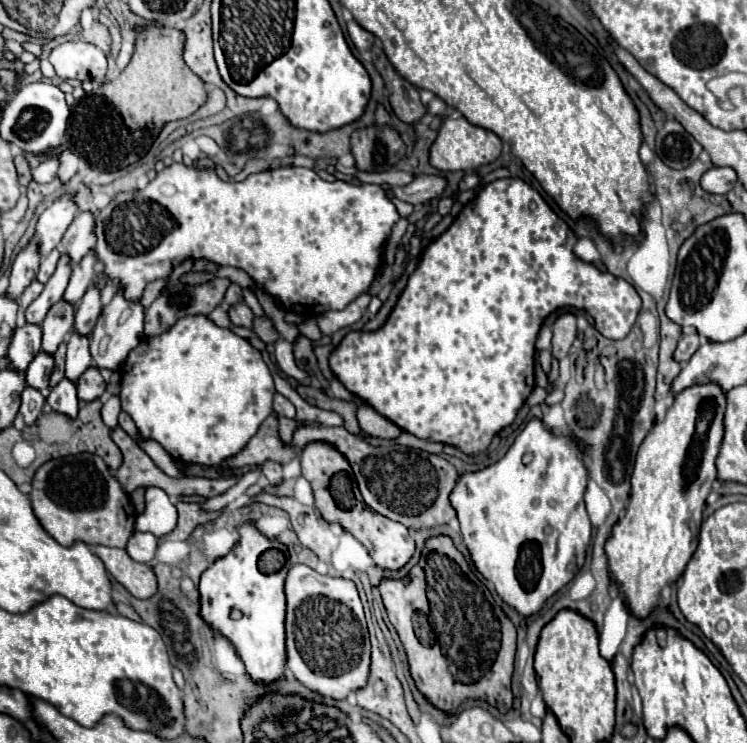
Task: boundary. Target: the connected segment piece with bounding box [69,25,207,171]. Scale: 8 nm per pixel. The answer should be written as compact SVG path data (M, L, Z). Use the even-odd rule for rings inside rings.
M157 25L137 27L135 53L133 53L129 65L117 77L113 77L111 81L107 81L105 85L101 85L97 89L99 95L103 95L105 99L81 99L71 107L71 117L69 117L71 151L79 157L85 157L97 169L117 171L117 169L123 169L123 167L139 161L141 155L145 155L145 151L151 147L153 139L159 135L159 131L165 123L183 119L183 117L189 117L191 113L195 113L207 101L207 93L203 89L203 81L195 73L191 73L189 67L183 63L181 53L183 53L183 33L179 29L157 27Z

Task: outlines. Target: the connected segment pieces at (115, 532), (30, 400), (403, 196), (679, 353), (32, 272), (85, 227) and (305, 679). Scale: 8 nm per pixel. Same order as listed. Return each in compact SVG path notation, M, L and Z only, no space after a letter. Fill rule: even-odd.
M93 453L69 455L43 463L33 477L29 499L43 529L63 547L71 547L77 541L87 545L125 547L135 531L137 513L129 495L109 471L107 463Z
M25 387L21 393L21 407L19 407L19 415L23 417L25 425L33 425L35 419L39 417L39 413L43 411L43 395L33 389L33 387Z
M419 175L415 177L409 185L405 187L395 187L393 193L397 199L411 203L411 205L421 205L433 197L437 197L445 189L445 179L435 177L435 175Z
M685 331L683 337L679 339L679 345L675 349L675 355L673 359L677 363L685 363L693 357L693 353L699 349L699 335L695 331Z
M31 241L15 259L11 275L9 275L9 287L7 287L7 297L17 299L23 289L35 279L37 275L37 263L39 263L39 255L37 255L37 245L35 241Z
M77 213L69 229L65 231L59 249L69 255L71 265L77 265L89 251L93 251L95 247L93 223L95 221L91 213Z
M293 565L285 579L285 595L287 595L287 667L307 689L319 693L321 697L329 697L335 701L343 701L349 693L363 689L371 671L371 645L367 623L363 615L363 605L357 595L355 583L341 577L319 575L307 565Z

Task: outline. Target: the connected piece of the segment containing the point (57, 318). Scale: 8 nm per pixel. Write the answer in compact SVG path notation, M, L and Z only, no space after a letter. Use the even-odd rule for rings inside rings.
M65 301L55 303L49 309L49 313L47 313L41 329L43 329L41 349L43 349L43 353L53 355L57 351L59 343L63 341L65 333L73 331L73 305L65 303Z

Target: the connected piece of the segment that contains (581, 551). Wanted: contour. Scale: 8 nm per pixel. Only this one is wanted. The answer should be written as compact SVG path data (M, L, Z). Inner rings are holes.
M531 419L503 459L481 471L461 475L449 497L451 507L457 511L463 543L469 549L471 563L495 585L497 595L523 619L539 613L545 601L565 587L579 573L585 561L587 545L591 541L591 523L583 505L587 469L577 457L577 451L581 451L581 447L575 439L567 435L555 437L545 431L541 421ZM525 453L533 455L529 465L521 463Z

